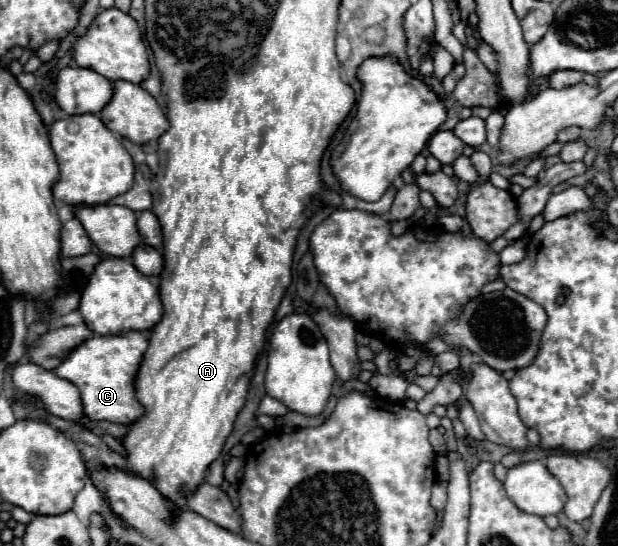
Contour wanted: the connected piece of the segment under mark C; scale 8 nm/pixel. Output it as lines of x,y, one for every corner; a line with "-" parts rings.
128,331
122,335
92,335
68,353
68,357
56,367
56,375
68,379
80,389
84,415
96,421
130,425
144,413
142,405
134,397
134,377
146,347
148,339
140,331

